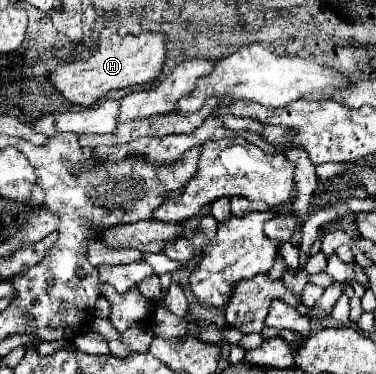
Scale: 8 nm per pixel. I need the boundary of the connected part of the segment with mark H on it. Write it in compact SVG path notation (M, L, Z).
M103 28L97 42L91 46L87 60L61 64L51 72L49 80L55 88L73 104L93 106L109 90L149 84L159 78L167 54L167 36L163 32L141 32L141 34L119 34L111 28Z

